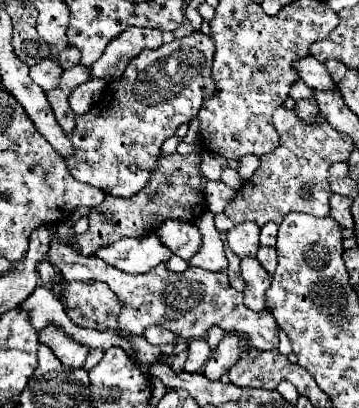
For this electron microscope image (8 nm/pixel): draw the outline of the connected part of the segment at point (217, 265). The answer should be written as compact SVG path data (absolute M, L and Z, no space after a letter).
M205 210L199 220L195 220L201 236L203 236L203 246L197 250L197 254L189 260L191 266L199 266L209 272L223 272L227 270L227 258L223 252L223 242L219 232L215 230L213 224L213 212Z

